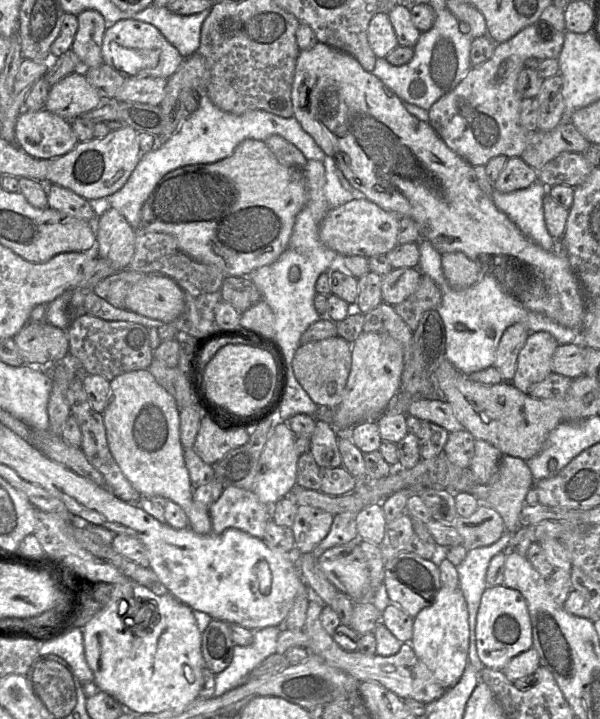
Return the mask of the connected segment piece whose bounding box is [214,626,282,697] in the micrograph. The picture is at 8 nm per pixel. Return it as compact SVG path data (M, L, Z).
M269 626L253 632L253 641L248 646L233 645L229 666L215 675L214 697L237 688L266 658L276 653L277 638L282 627Z

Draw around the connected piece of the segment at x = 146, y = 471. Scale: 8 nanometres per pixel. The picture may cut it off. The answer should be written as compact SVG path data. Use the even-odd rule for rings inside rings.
M146 370L121 374L110 381L111 399L103 419L109 450L123 475L142 495L178 504L186 513L188 527L195 533L211 532L208 510L193 500L193 486L185 465L180 441L180 409L175 399Z

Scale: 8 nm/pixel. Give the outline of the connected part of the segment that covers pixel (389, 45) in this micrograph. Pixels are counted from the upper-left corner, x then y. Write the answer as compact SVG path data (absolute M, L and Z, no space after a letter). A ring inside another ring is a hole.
M377 12L368 25L368 42L377 58L385 58L399 46L387 13Z

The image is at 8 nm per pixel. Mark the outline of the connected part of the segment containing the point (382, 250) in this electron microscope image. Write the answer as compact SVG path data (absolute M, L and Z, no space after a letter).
M364 199L352 200L331 208L319 227L321 242L340 256L363 256L366 258L386 255L398 245L397 235L400 217L375 203Z

